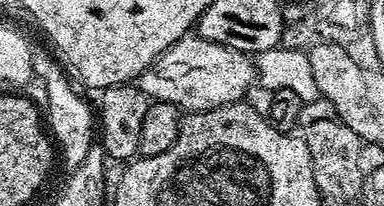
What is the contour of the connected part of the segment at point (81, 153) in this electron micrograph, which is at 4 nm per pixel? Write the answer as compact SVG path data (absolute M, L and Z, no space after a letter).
M43 50L34 51L33 73L37 80L43 82L45 88L45 124L55 141L55 148L64 171L70 172L81 166L89 149L95 142L95 114L84 100L73 90L65 74L66 71Z

